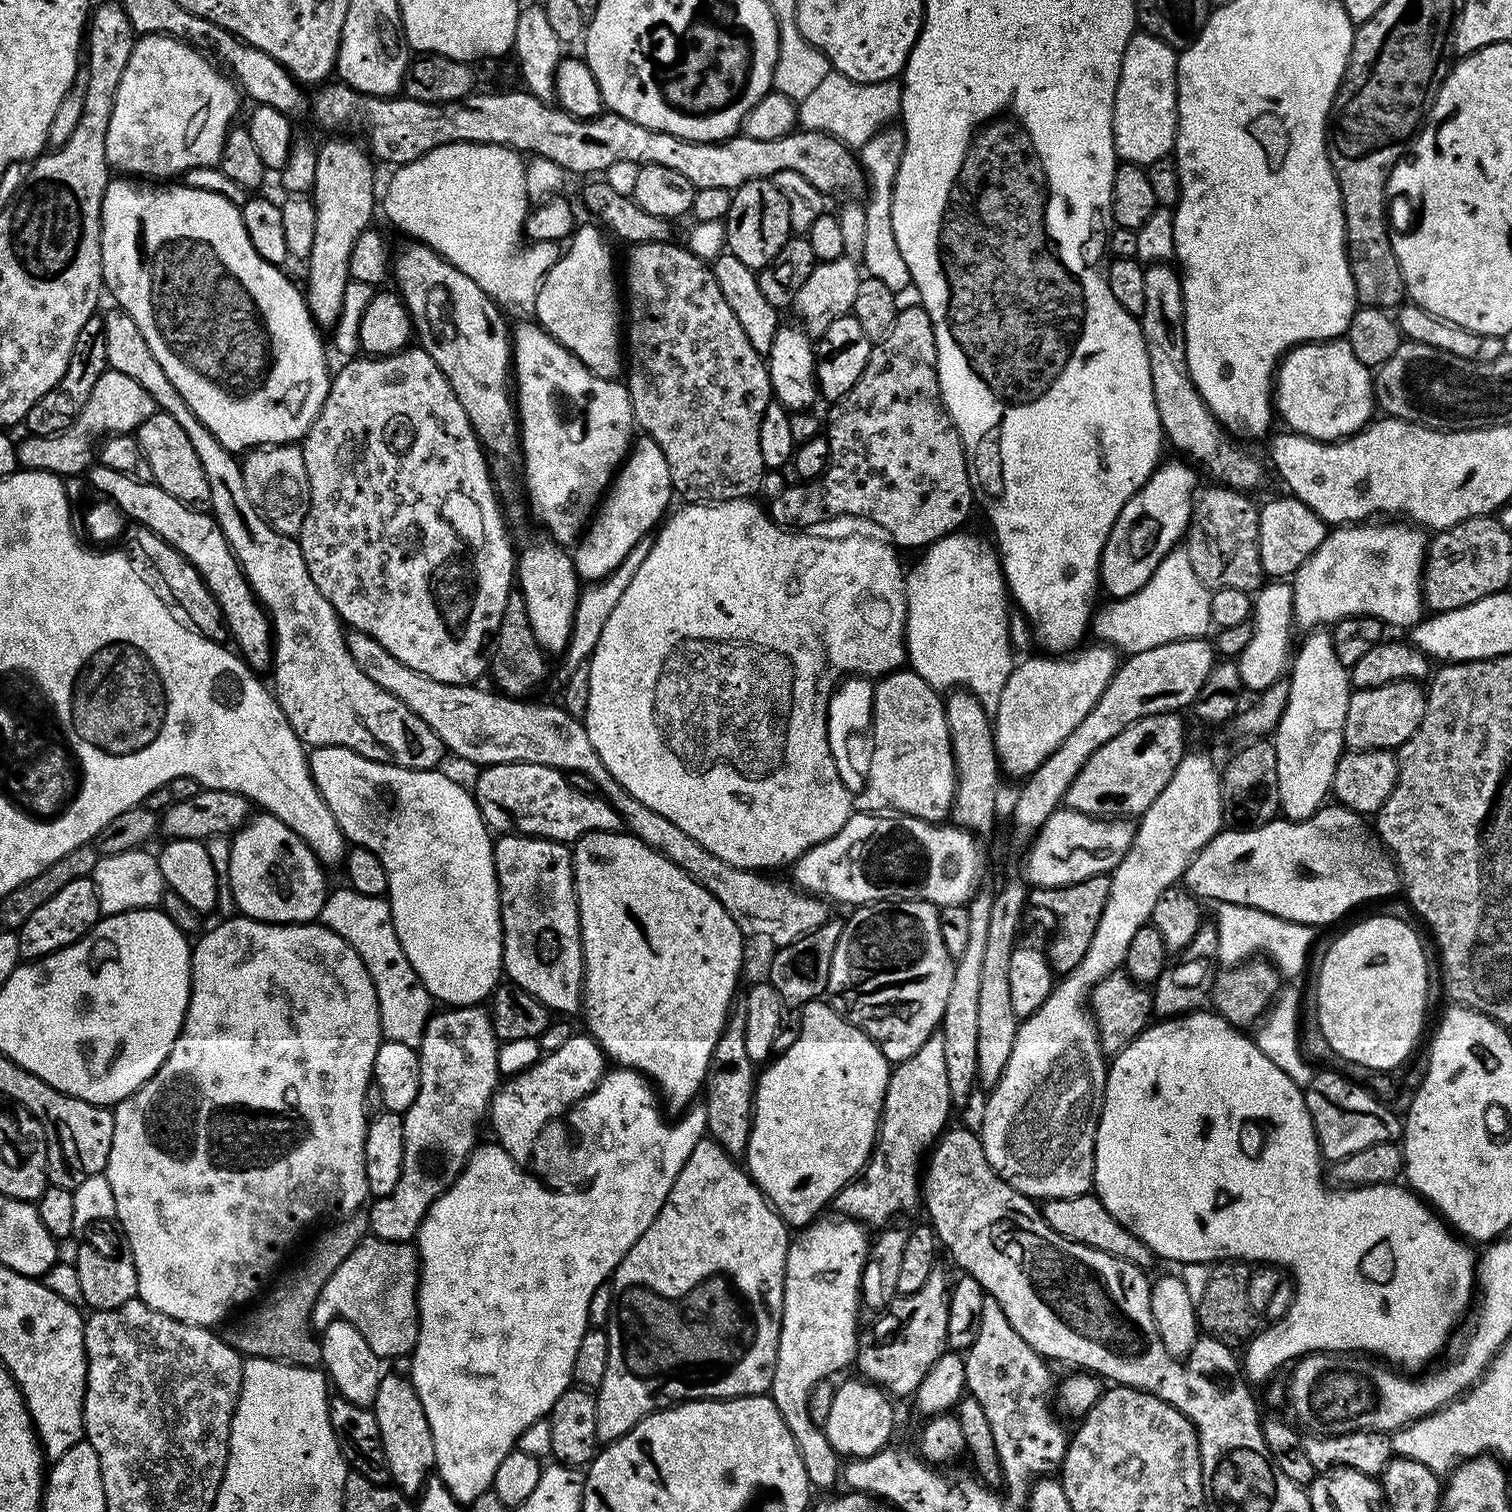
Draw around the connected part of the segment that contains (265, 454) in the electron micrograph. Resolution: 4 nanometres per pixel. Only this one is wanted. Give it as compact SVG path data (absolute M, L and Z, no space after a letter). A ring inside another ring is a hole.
M265 444L251 449L243 457L242 467L246 478L246 494L250 494L250 502L260 511L260 516L274 530L284 536L297 535L302 530L302 522L310 506L310 482L306 478L306 462L302 458L302 447L295 444Z

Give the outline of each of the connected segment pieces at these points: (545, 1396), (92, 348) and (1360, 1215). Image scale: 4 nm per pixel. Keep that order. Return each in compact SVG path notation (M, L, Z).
M609 1067L598 1086L594 1086L594 1090L586 1094L586 1098L579 1100L563 1116L552 1120L542 1129L536 1139L536 1145L532 1147L534 1165L536 1164L538 1171L560 1172L561 1178L568 1180L561 1188L551 1188L550 1185L539 1184L536 1180L526 1181L523 1188L512 1180L504 1180L502 1173L492 1172L493 1145L481 1143L472 1149L472 1155L464 1165L460 1177L432 1203L430 1210L424 1215L420 1230L414 1237L414 1247L420 1257L420 1285L416 1291L420 1333L414 1350L410 1353L410 1379L422 1402L422 1410L426 1410L426 1422L430 1422L430 1430L434 1434L435 1475L439 1476L442 1482L446 1482L450 1494L454 1494L460 1504L467 1506L474 1502L474 1498L478 1498L478 1494L491 1489L498 1462L502 1462L506 1454L513 1452L521 1434L532 1423L545 1419L554 1402L558 1402L559 1396L568 1391L572 1384L574 1358L578 1358L578 1342L582 1342L590 1327L588 1311L592 1308L596 1291L603 1286L604 1280L606 1284L630 1250L630 1246L634 1246L634 1242L638 1242L638 1238L642 1238L642 1234L650 1230L650 1222L658 1218L682 1166L686 1166L686 1158L690 1158L690 1150L694 1150L697 1142L705 1139L708 1123L703 1103L693 1103L681 1115L685 1115L681 1120L671 1124L670 1121L664 1120L656 1100L658 1101L658 1096L653 1085L639 1072L632 1068Z
M93 314L82 326L78 334L78 342L74 342L74 354L70 354L70 366L66 366L66 374L58 382L54 390L50 390L35 406L28 411L27 431L34 436L55 436L72 427L76 416L86 406L86 398L90 390L94 390L94 382L106 370L106 342L104 341L104 322L99 315Z
M1197 1010L1188 1012L1185 1016L1149 1023L1121 1052L1111 1057L1108 1064L1108 1081L1104 1087L1104 1104L1100 1108L1100 1121L1096 1127L1098 1171L1094 1177L1095 1195L1099 1196L1106 1210L1114 1214L1117 1222L1126 1226L1126 1230L1130 1230L1138 1238L1142 1238L1142 1242L1146 1242L1148 1249L1159 1259L1161 1256L1164 1260L1176 1260L1177 1265L1211 1265L1213 1262L1239 1260L1255 1262L1260 1266L1279 1266L1284 1270L1289 1268L1292 1271L1290 1280L1294 1291L1290 1310L1283 1320L1269 1323L1265 1332L1257 1331L1243 1349L1245 1352L1244 1356L1242 1352L1242 1372L1249 1381L1271 1381L1275 1377L1272 1375L1284 1363L1287 1365L1289 1362L1295 1362L1309 1352L1371 1354L1400 1370L1427 1369L1433 1363L1431 1360L1443 1350L1444 1343L1451 1338L1452 1331L1459 1326L1460 1319L1467 1314L1468 1307L1471 1304L1473 1307L1474 1289L1478 1284L1478 1256L1477 1253L1472 1253L1473 1245L1461 1239L1415 1192L1404 1186L1399 1188L1399 1183L1329 1186L1326 1183L1326 1168L1323 1168L1325 1165L1320 1155L1320 1143L1316 1137L1314 1122L1310 1118L1310 1110L1304 1101L1301 1085L1295 1084L1285 1072L1278 1070L1278 1066L1274 1066L1274 1062L1270 1062L1270 1058L1262 1054L1251 1035L1217 1016L1215 1011L1204 1011Z

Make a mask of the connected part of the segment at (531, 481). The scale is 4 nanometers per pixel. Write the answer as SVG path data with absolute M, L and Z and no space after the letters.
M531 323L520 324L517 328L515 325L510 336L524 488L528 491L533 514L544 523L543 531L556 543L572 546L579 541L594 509L630 451L634 440L632 399L619 379L607 380L594 374L539 323Z

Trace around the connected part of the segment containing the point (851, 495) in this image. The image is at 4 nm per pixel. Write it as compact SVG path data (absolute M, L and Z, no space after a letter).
M923 306L916 308L901 307L894 318L894 326L890 326L890 334L886 338L875 341L870 350L870 362L866 362L866 370L862 370L862 375L858 377L858 382L842 394L829 408L828 420L826 416L826 435L830 446L830 458L828 459L828 469L819 478L811 482L789 483L787 488L782 490L782 494L770 500L770 515L772 521L782 525L789 530L808 530L811 524L816 524L827 512L833 512L836 516L865 516L868 520L873 520L887 539L893 545L904 548L916 548L923 550L936 540L941 540L943 536L963 529L968 520L968 515L974 508L974 497L972 494L972 483L968 477L968 463L964 457L964 444L960 441L960 435L952 419L948 417L948 409L944 406L944 400L940 397L940 383L936 373L936 339L934 338L934 326L930 322L930 314Z

